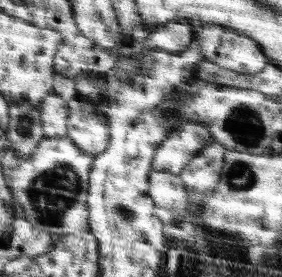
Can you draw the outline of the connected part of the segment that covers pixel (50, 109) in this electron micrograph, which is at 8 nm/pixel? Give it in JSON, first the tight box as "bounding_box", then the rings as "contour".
{"bounding_box":[37,95,68,137],"contour":[[[48,95],[37,106],[43,119],[44,134],[48,137],[68,136],[68,102],[59,95]]]}

